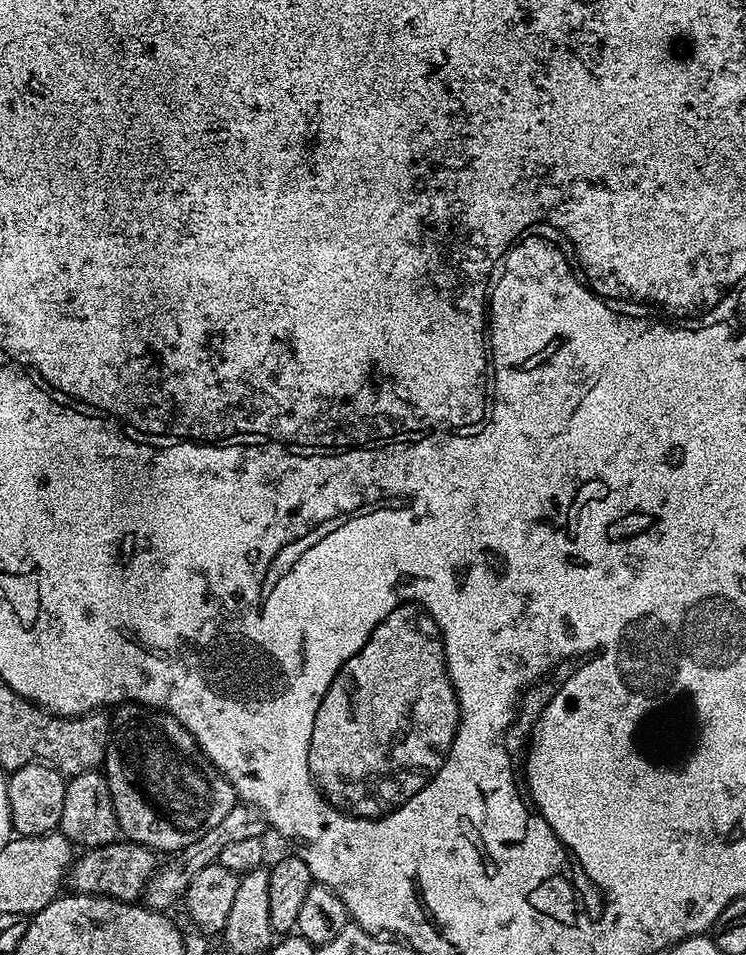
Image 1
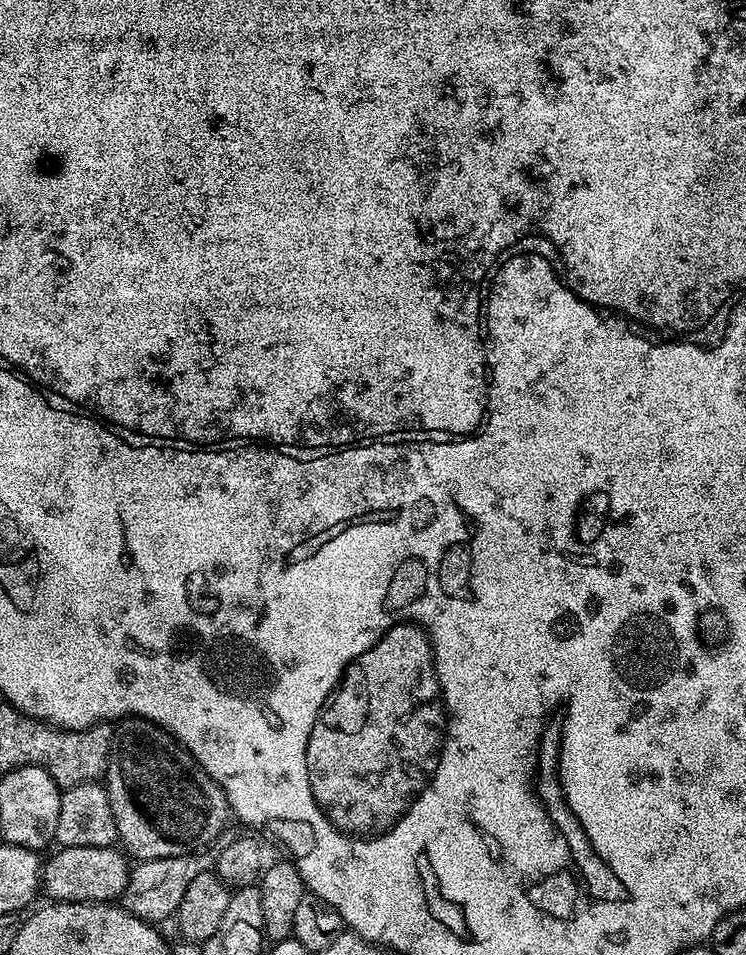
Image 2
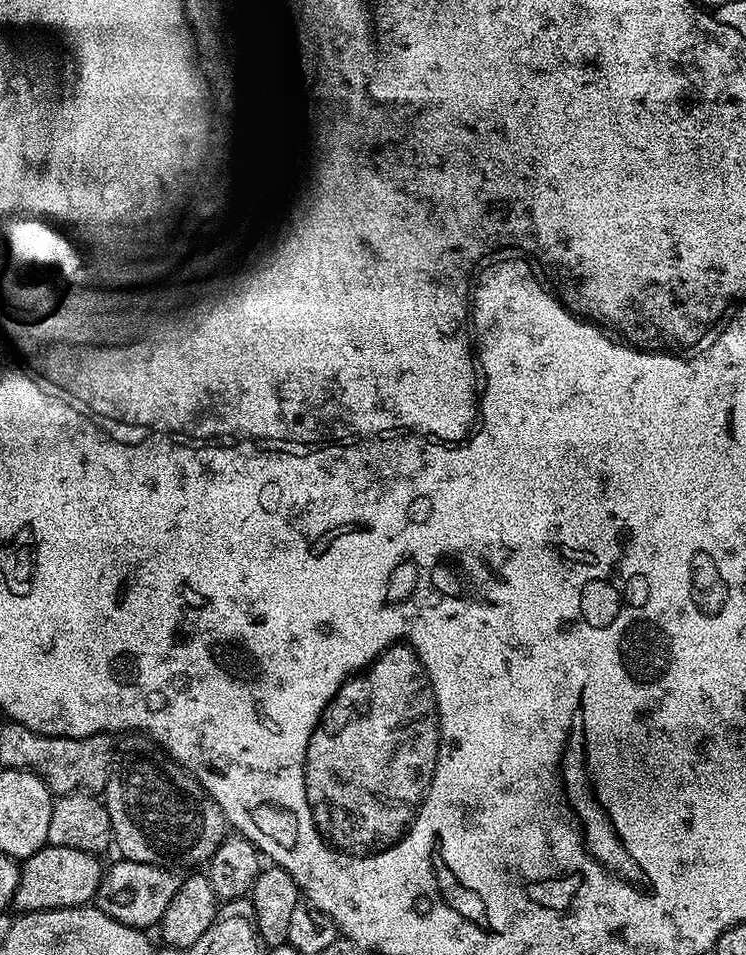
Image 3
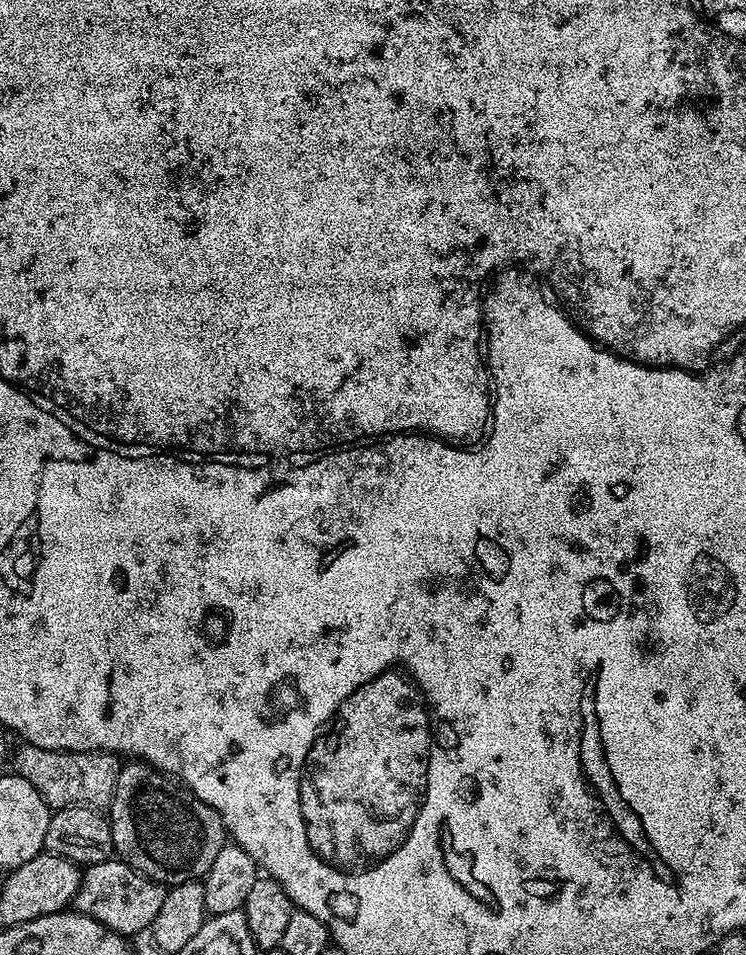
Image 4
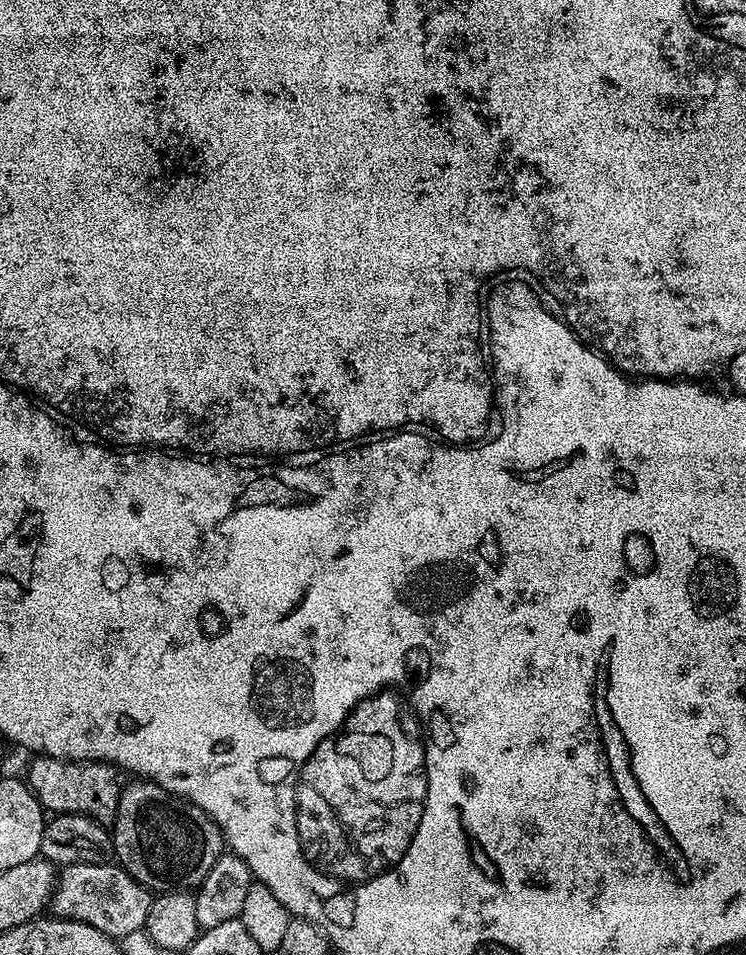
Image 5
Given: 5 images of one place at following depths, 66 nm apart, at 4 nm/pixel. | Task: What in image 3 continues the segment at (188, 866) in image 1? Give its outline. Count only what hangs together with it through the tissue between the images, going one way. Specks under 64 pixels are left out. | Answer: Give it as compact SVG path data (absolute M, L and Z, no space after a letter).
M117 859L117 864L107 865L100 877L100 885L96 891L95 907L101 908L110 918L122 922L131 928L148 930L159 925L162 914L166 914L166 906L174 894L178 894L181 877L173 869L159 868L153 864L139 864L133 860Z

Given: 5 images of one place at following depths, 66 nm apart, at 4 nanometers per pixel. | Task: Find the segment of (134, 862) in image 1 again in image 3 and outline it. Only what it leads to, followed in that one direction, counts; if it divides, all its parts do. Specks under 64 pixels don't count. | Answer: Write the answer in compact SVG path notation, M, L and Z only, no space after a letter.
M47 846L38 849L29 860L20 864L20 882L11 907L17 913L45 912L59 908L83 908L96 899L102 875L101 857L91 852L70 850L68 846Z

